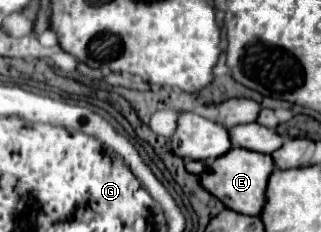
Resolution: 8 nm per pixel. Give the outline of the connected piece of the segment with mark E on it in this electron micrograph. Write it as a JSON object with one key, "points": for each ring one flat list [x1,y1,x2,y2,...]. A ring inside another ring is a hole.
{"points":[[232,148,220,160,214,160,206,172,200,174,202,186,218,196,226,208,240,212,240,214,250,214,250,216,260,216,264,202,266,202,266,186,268,186,268,176,274,172,274,160,272,156,264,156,260,152,244,150,244,148]]}

